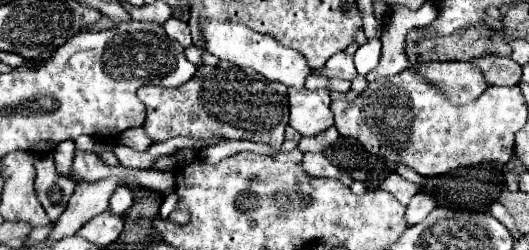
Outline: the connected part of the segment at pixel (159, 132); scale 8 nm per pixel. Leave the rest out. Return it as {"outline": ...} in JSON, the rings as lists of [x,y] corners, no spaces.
{"outline":[[[226,60],[214,68],[200,66],[196,76],[178,88],[144,86],[140,88],[138,98],[146,106],[144,130],[152,144],[174,136],[192,136],[196,140],[218,136],[222,140],[264,142],[280,150],[284,142],[284,128],[288,124],[288,114],[284,114],[288,112],[288,88]]]}

